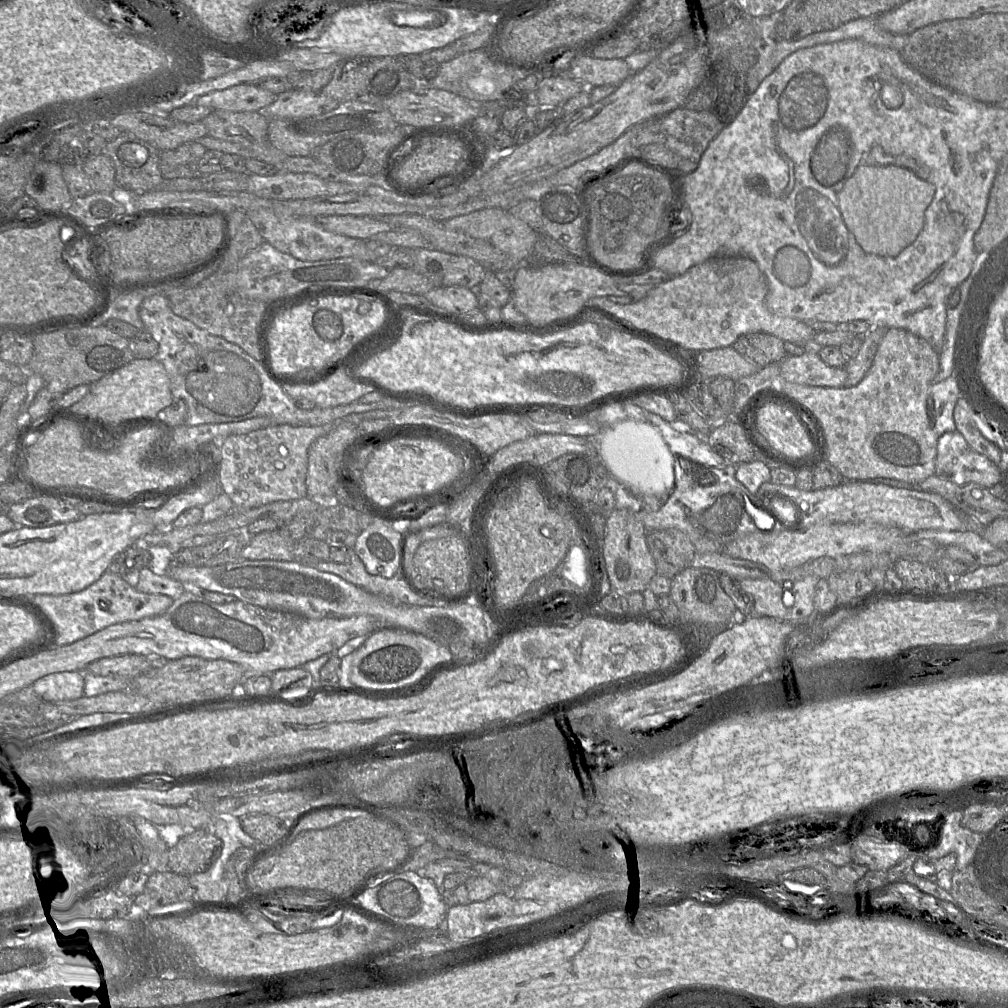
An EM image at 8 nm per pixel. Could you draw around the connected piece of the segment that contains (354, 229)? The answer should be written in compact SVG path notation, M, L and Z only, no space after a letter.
M356 215L316 217L315 221L325 230L361 240L368 240L375 235L389 231L390 224L381 218Z

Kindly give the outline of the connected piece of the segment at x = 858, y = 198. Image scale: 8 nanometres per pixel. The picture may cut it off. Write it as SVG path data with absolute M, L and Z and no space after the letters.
M864 165L856 169L838 193L841 218L861 248L873 256L893 258L918 237L935 186L906 168Z

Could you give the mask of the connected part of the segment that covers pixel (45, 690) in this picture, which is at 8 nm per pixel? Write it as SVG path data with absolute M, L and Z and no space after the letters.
M65 671L49 674L35 681L32 687L43 701L55 703L76 700L84 695L84 672Z

